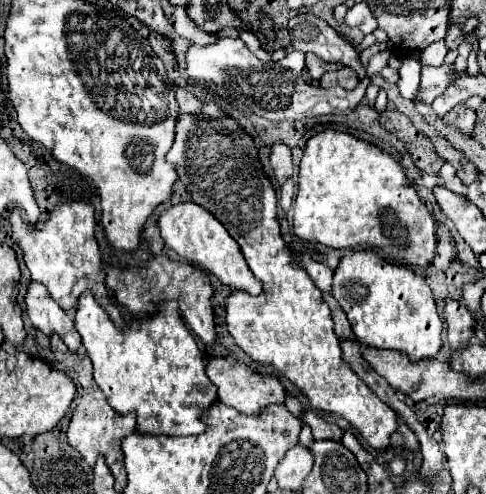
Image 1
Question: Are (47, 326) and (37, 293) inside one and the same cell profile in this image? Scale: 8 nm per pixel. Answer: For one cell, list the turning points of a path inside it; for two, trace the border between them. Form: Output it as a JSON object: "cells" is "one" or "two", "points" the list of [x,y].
{"cells":"one","points":[[30,297]]}

